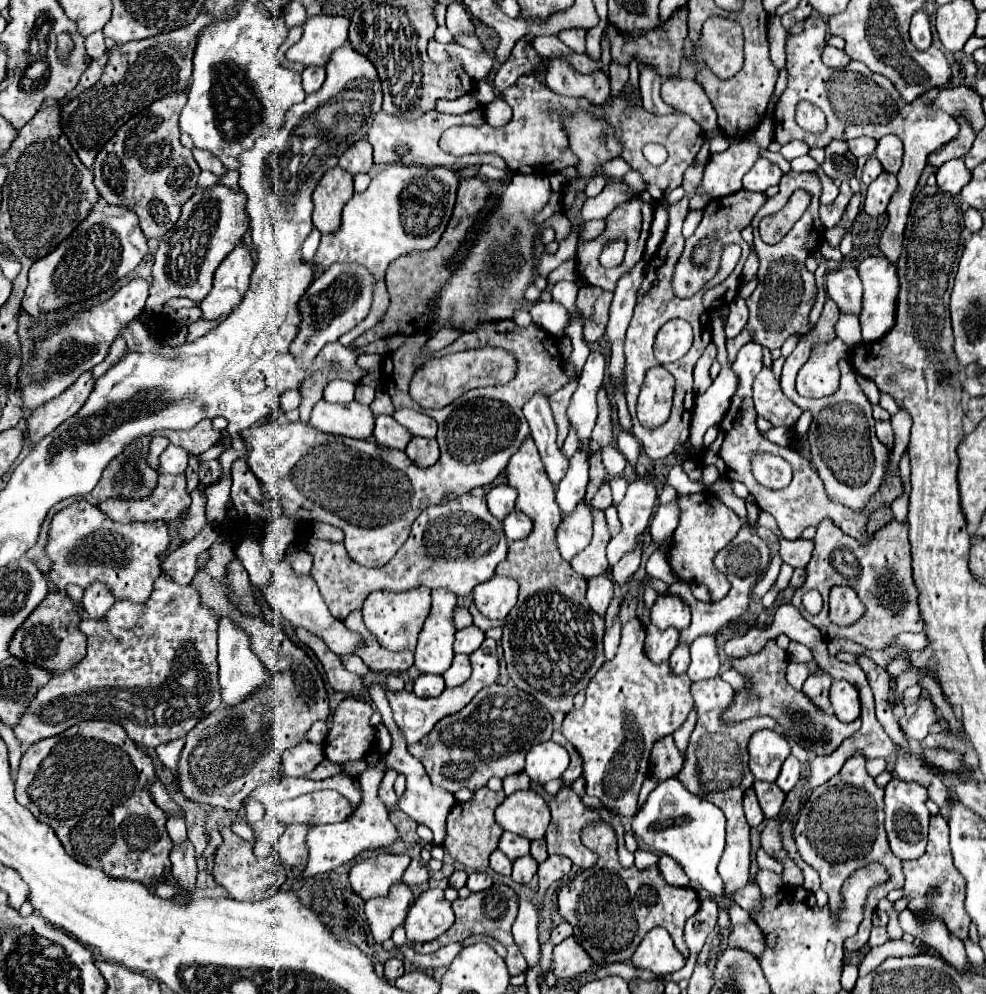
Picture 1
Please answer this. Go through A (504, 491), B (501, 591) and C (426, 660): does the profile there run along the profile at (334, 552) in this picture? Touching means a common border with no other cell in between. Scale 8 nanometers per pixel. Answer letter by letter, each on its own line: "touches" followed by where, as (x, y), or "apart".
A: touches (490, 512)
B: touches (482, 582)
C: touches (445, 588)

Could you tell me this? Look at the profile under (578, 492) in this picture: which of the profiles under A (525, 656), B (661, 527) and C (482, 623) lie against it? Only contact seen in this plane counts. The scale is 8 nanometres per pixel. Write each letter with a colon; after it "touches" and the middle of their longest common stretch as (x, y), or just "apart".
A: touches (557, 503)
B: apart
C: apart

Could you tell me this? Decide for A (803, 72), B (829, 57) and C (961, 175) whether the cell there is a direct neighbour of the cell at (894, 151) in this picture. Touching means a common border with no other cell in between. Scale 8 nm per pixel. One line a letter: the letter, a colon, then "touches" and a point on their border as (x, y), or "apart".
A: touches (902, 145)
B: apart
C: apart

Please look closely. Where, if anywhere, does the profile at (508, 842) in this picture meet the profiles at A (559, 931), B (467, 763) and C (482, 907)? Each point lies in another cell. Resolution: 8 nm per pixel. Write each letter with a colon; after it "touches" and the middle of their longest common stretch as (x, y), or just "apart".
A: apart
B: apart
C: apart

